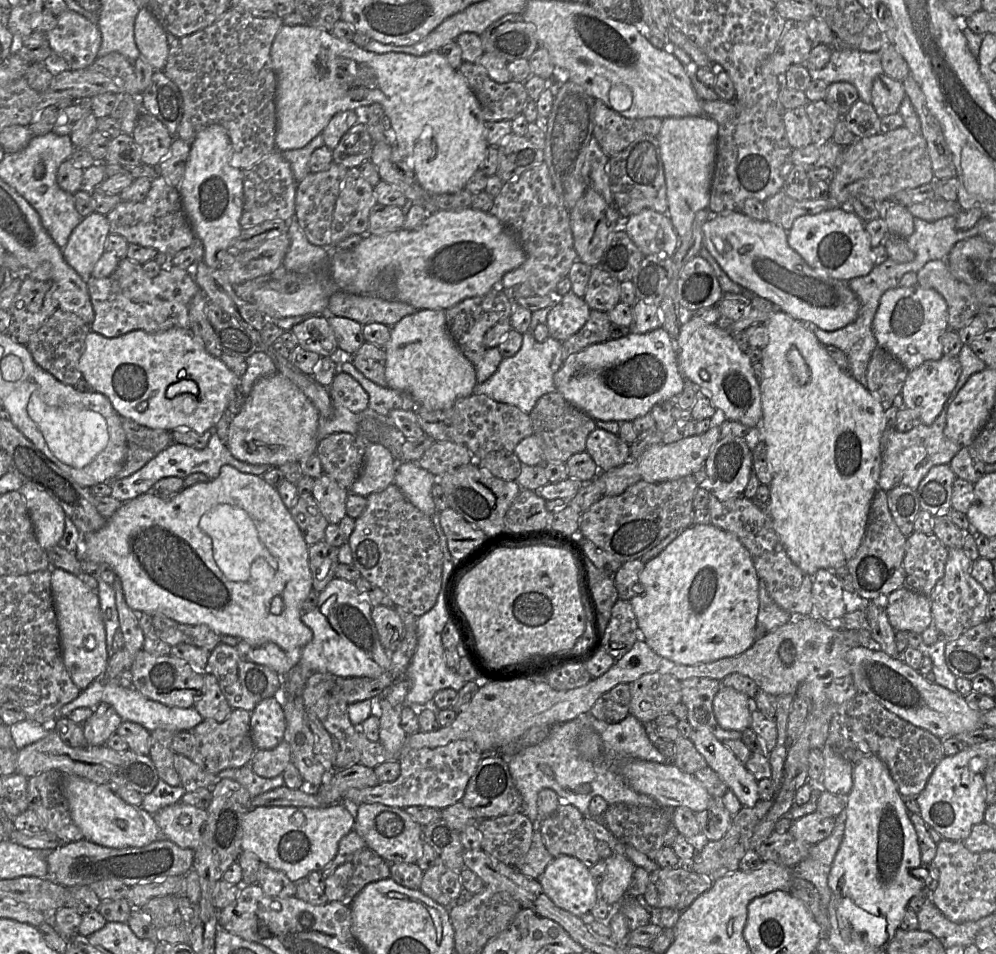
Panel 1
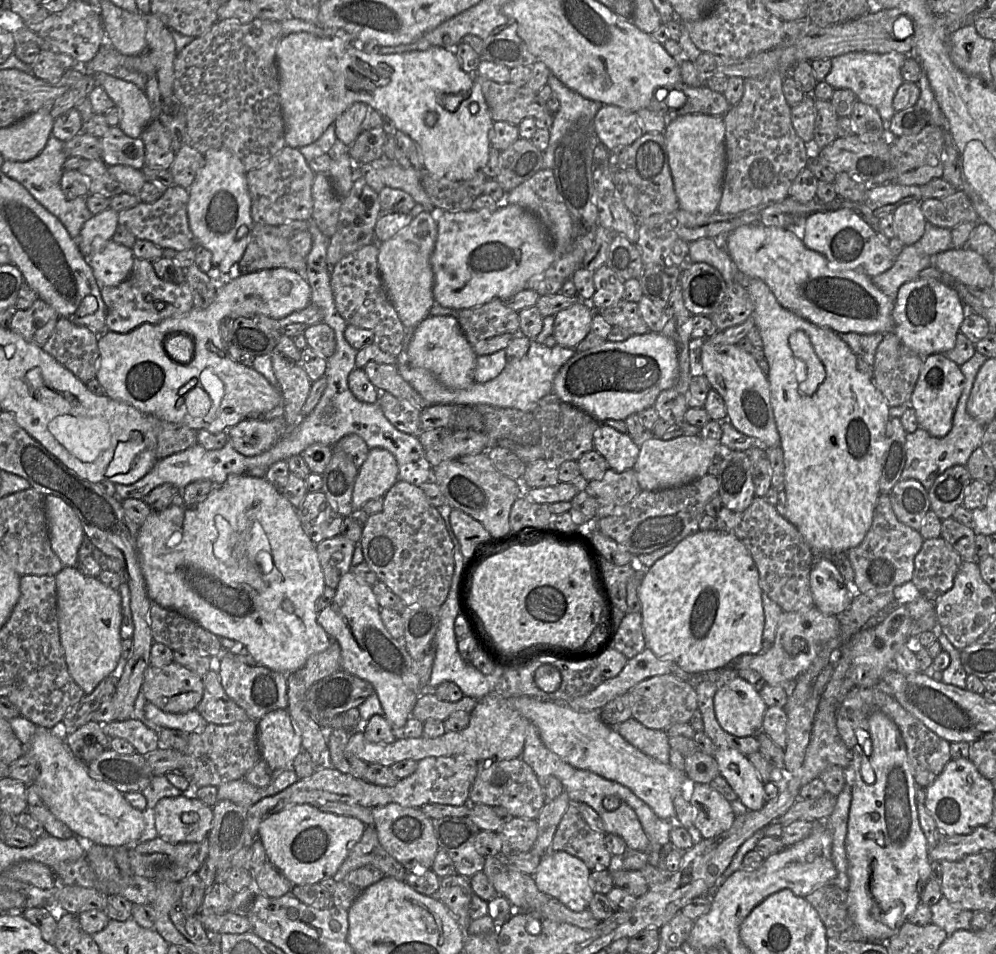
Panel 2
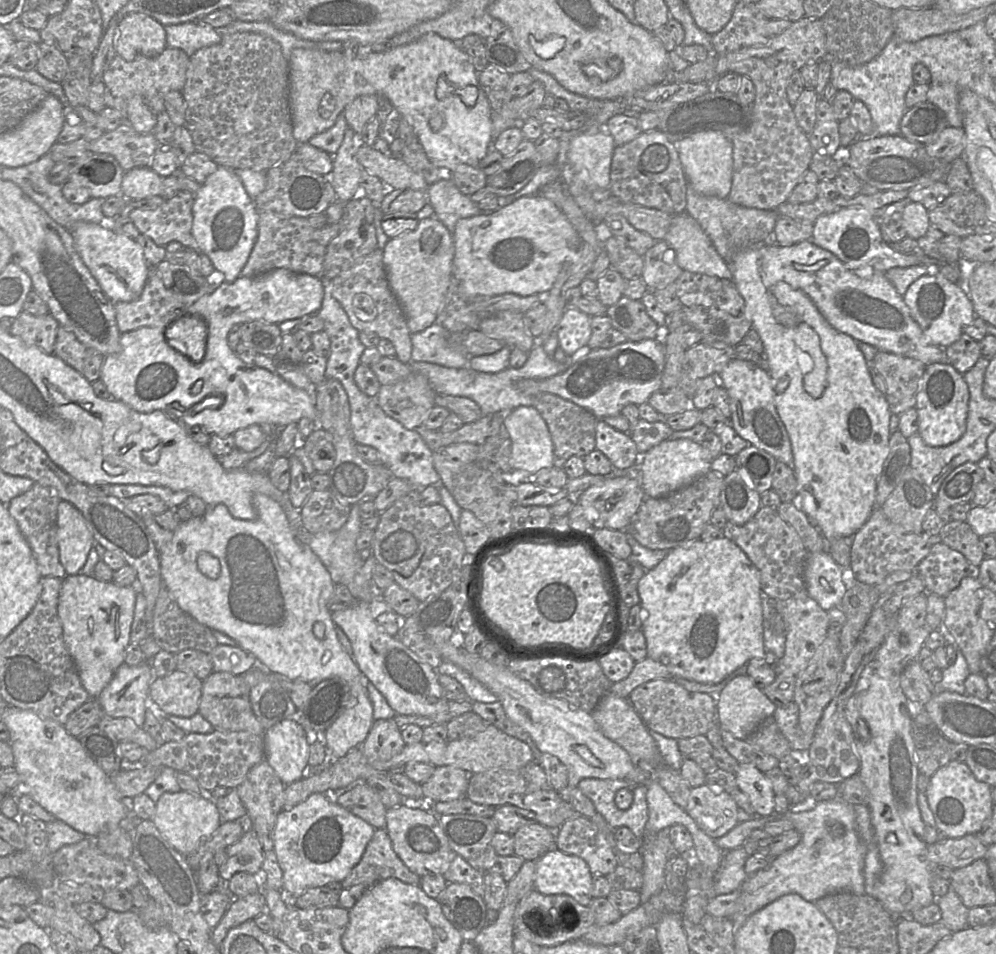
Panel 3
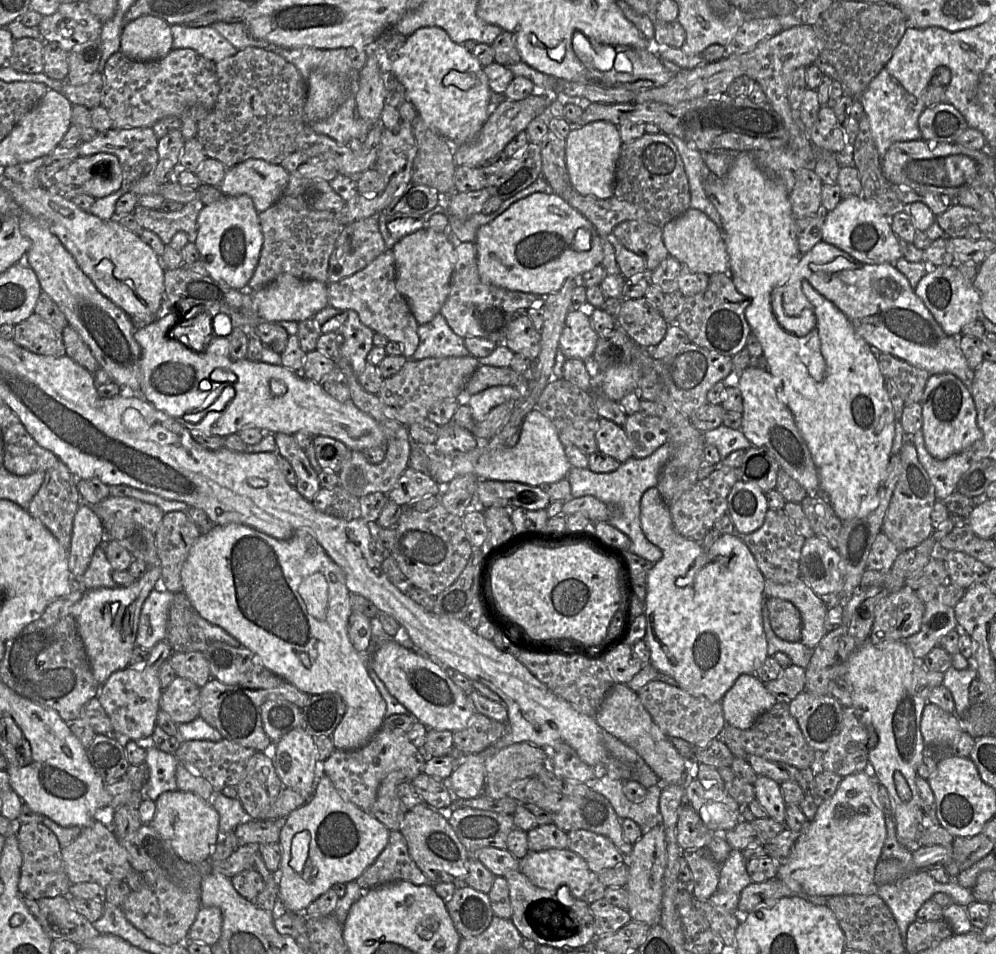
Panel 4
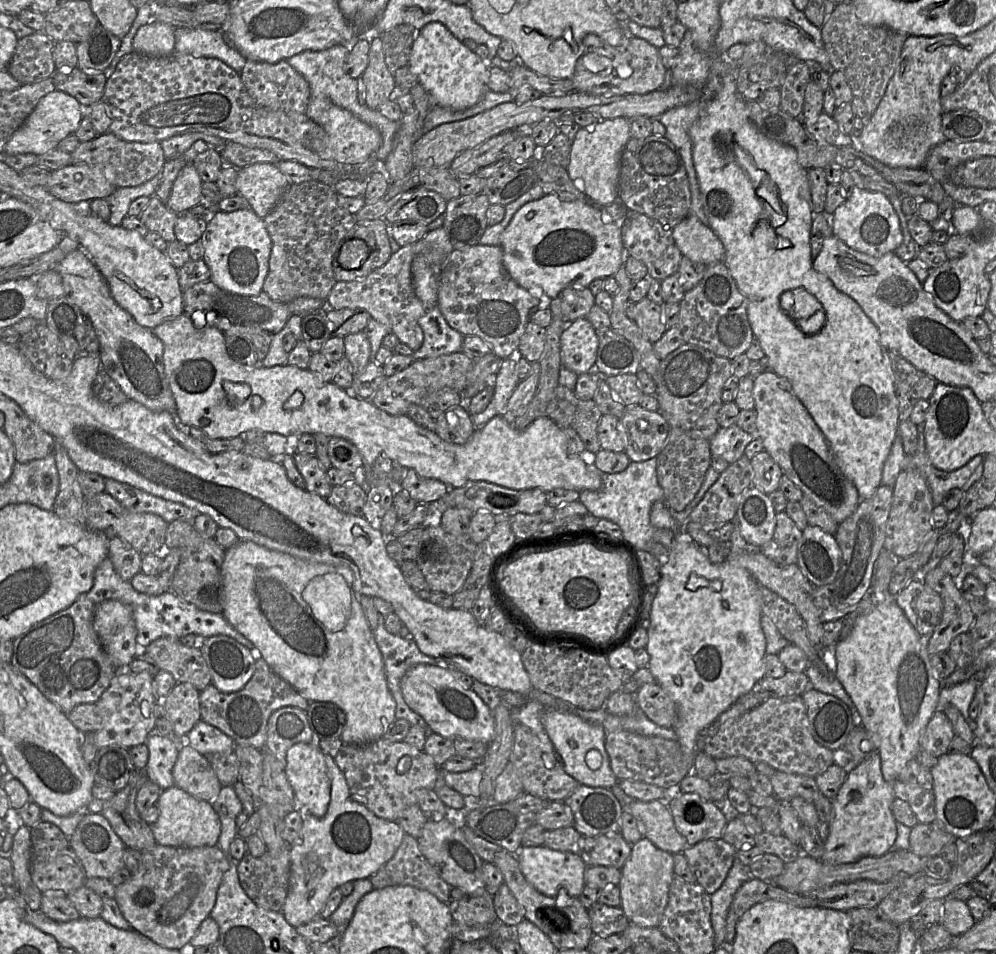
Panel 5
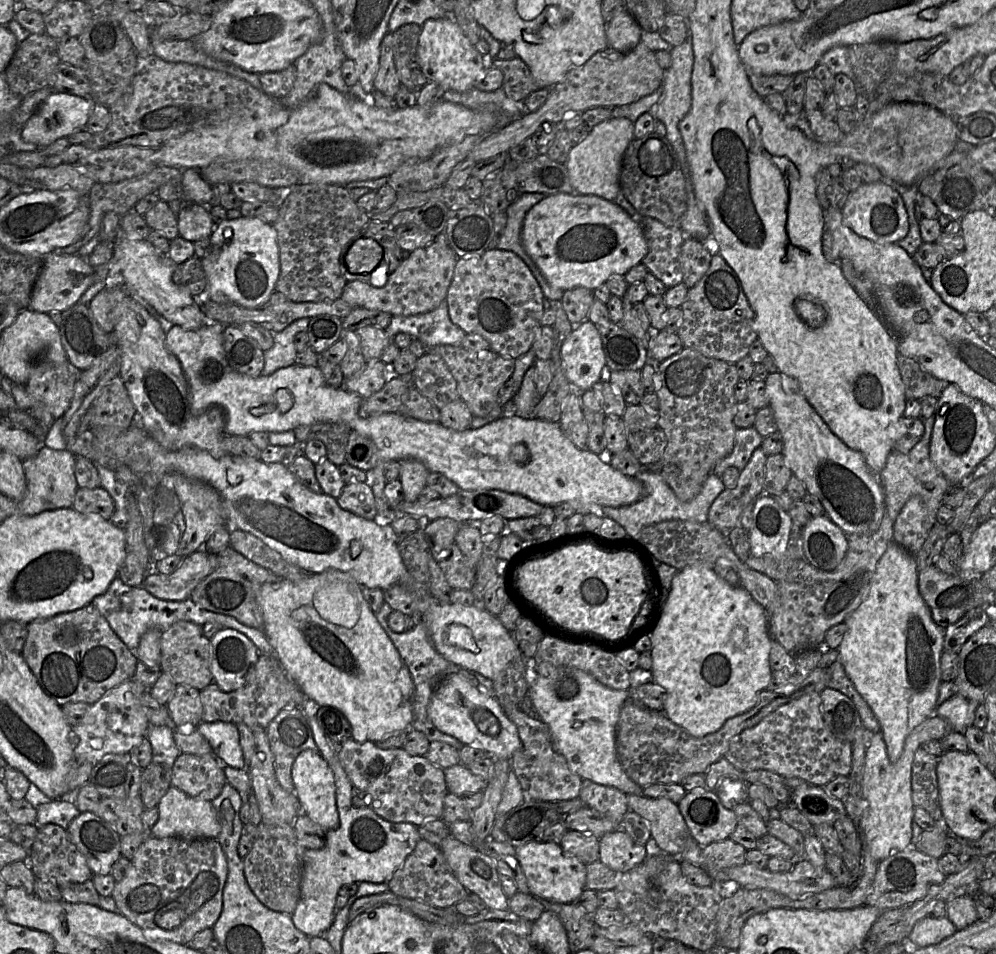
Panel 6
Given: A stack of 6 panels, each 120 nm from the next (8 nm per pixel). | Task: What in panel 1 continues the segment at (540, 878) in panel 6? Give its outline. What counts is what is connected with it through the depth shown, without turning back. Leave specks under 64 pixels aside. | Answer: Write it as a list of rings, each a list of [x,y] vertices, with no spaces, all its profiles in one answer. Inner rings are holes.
[[[573,856],[553,858],[538,881],[558,907],[575,916],[589,913],[598,899],[599,885],[589,868]]]

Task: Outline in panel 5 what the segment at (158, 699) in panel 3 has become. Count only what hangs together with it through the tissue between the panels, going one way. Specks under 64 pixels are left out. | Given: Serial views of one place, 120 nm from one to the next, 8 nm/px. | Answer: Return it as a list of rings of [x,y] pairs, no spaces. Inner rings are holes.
[[[176,683],[161,700],[173,725],[173,734],[184,738],[201,720],[200,692],[189,683]]]

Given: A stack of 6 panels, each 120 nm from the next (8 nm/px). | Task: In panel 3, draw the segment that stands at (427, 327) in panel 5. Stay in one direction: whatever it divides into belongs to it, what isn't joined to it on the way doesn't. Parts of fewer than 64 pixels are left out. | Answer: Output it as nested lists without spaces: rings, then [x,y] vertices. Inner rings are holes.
[[[434,322],[423,331],[411,334],[411,361],[432,363],[448,368],[469,368],[471,356],[452,347],[451,334],[438,322]]]

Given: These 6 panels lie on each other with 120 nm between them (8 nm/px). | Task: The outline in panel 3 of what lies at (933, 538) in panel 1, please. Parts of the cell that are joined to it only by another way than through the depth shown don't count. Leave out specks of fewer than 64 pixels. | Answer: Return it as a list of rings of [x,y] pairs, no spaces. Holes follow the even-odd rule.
[[[938,542],[931,547],[913,573],[924,581],[927,593],[945,597],[964,577],[978,578],[978,567],[970,564],[959,551]]]

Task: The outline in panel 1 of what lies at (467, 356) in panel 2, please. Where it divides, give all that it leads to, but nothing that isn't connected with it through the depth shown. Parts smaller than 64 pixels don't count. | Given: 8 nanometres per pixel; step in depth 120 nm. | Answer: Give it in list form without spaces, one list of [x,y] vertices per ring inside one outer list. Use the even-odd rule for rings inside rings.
[[[419,309],[400,319],[391,327],[390,339],[384,347],[387,387],[407,393],[420,408],[445,410],[461,398],[473,394],[477,384],[476,367],[465,357],[450,336],[445,320],[446,309]]]

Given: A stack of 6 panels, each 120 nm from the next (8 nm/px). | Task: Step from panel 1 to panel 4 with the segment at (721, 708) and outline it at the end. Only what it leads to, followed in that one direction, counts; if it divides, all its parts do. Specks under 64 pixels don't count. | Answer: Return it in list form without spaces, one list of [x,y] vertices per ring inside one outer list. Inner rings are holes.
[[[742,674],[723,696],[721,706],[726,724],[744,730],[776,702],[754,674]]]

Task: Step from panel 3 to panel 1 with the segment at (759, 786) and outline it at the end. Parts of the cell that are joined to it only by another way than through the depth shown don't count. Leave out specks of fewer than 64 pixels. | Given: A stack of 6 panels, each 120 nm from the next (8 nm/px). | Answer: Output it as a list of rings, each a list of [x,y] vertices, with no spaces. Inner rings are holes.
[[[693,730],[690,740],[742,806],[755,807],[759,801],[758,781],[734,753],[709,730]]]

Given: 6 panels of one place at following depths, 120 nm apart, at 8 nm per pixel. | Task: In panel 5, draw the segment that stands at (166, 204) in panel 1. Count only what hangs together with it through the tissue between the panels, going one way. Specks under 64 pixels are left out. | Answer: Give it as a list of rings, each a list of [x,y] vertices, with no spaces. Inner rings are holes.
[[[156,195],[150,198],[139,217],[148,230],[158,233],[168,243],[176,240],[174,226],[178,214],[170,210]]]

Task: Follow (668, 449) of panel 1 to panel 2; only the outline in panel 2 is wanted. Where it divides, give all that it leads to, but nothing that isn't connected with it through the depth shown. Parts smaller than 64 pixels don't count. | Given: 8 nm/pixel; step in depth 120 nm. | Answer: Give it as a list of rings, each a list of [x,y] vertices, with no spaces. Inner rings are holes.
[[[680,436],[663,441],[648,438],[641,446],[634,470],[641,490],[657,491],[691,483],[706,474],[712,459],[719,451],[719,446],[712,446],[700,436]]]

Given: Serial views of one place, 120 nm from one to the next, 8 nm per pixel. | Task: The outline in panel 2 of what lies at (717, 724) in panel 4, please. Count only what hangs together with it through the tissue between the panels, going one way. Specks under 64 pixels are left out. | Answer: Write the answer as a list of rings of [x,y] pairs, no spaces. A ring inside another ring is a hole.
[[[661,675],[641,681],[629,690],[632,716],[647,728],[665,731],[679,723],[689,723],[698,709],[697,694],[693,685],[673,676]]]

